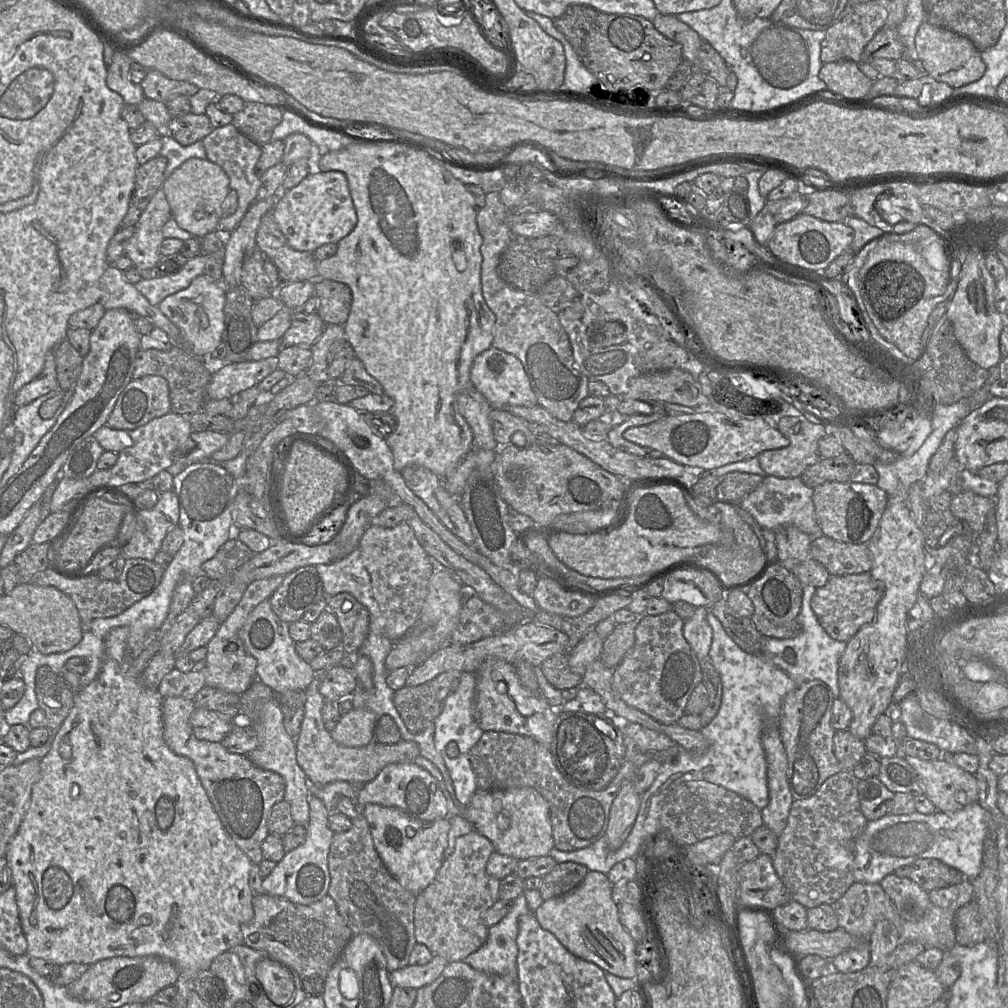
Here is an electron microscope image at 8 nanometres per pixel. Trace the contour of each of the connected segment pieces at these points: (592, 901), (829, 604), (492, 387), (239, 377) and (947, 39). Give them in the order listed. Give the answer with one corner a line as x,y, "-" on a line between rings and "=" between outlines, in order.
589,870
574,890
544,901
534,914
541,927
551,932
573,955
615,976
636,979
636,942
620,922
607,875
=
870,573
830,576
827,583
814,592
811,607
831,638
848,642
861,628
874,620
883,595
884,584
=
493,346
478,354
470,368
472,385
484,396
493,409
507,409
510,406
533,407
538,405
529,379
521,362
512,354
=
277,357
228,363
211,375
207,385
207,397
211,400
230,399
248,388
257,386
276,369
278,369
=
927,20
920,25
915,36
915,57
922,62
929,76
952,88
979,80
986,70
981,52
968,38
949,29
934,26

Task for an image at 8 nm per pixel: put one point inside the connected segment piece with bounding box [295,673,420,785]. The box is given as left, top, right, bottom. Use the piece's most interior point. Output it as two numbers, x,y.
323,760

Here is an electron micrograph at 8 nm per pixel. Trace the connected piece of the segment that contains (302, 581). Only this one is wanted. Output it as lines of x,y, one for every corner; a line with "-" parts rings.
305,566
286,575
269,601
280,620
294,623
325,597
323,583
315,566

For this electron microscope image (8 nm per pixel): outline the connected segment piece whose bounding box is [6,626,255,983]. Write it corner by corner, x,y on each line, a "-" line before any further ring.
127,626
115,627
106,634
101,670
95,680
77,689
68,716
56,730
51,749
41,759
40,777
32,788
29,808
8,846
6,859
12,871
16,902
28,943
27,954
31,958
42,958
60,966
71,962
91,965
116,956
158,956
174,964
180,973
180,981
191,983
200,971
210,969
217,956
243,944
241,926
254,917
252,899
255,893
249,885
252,862
225,830
193,762
176,754
166,744
162,714
165,698
158,689
148,688
140,678
126,674
126,663
130,656
128,637

